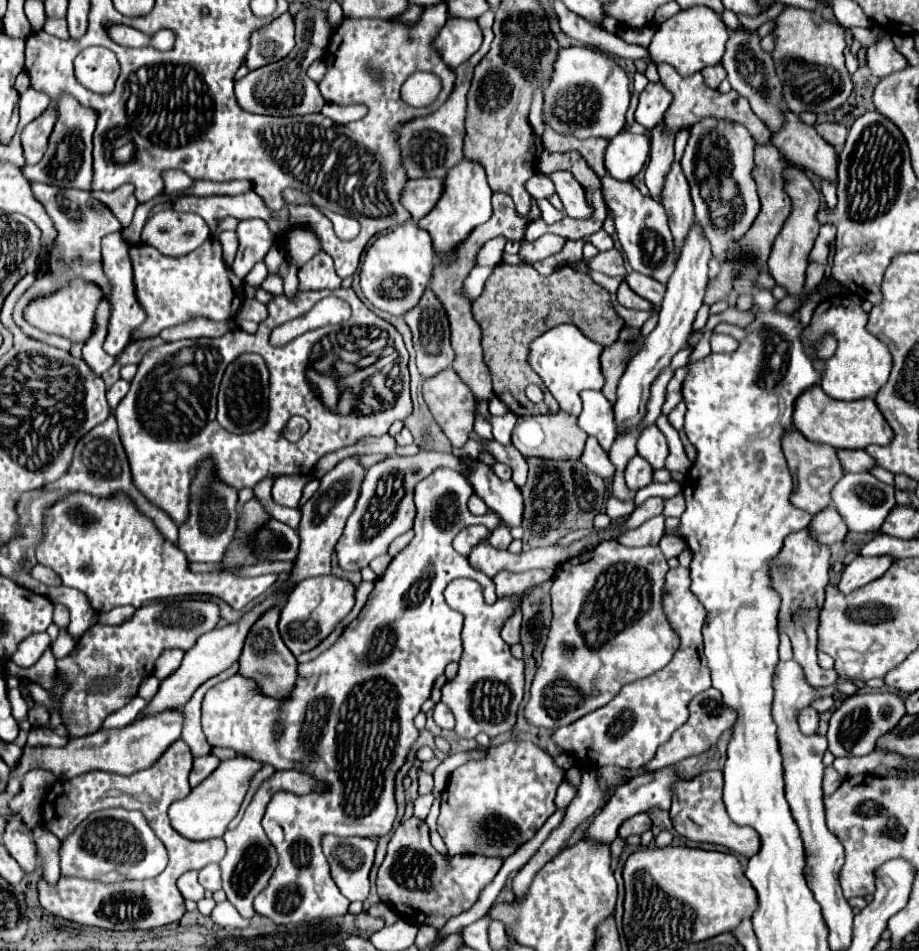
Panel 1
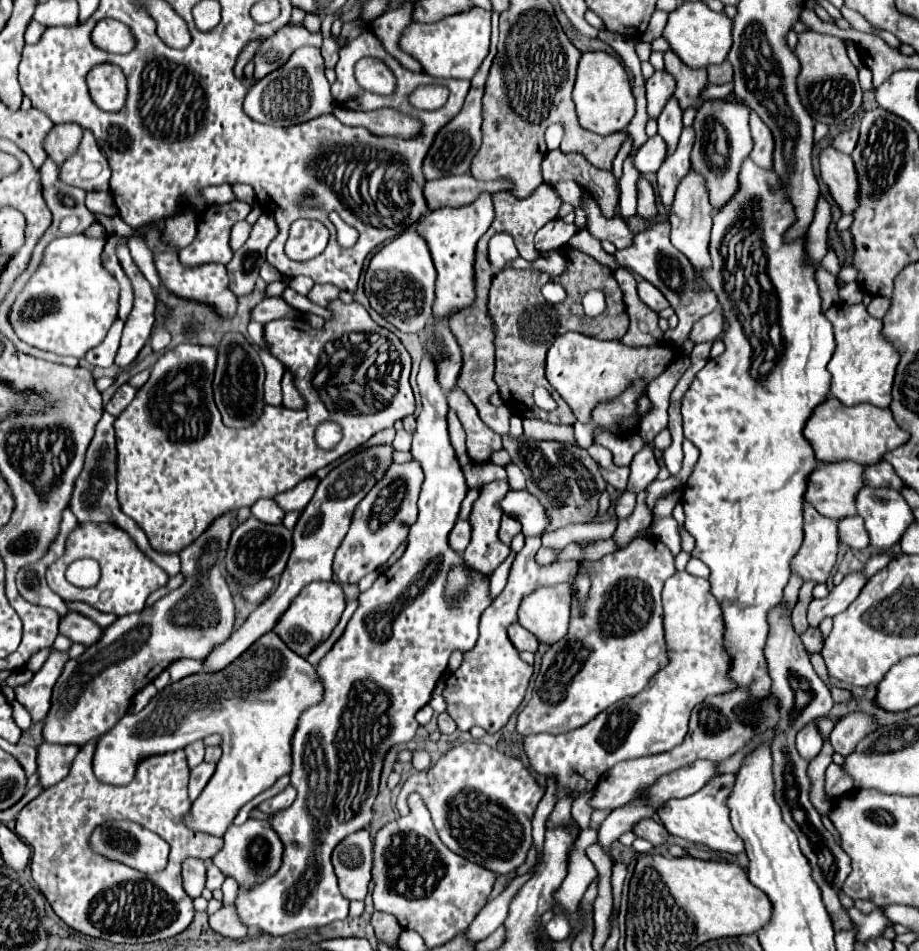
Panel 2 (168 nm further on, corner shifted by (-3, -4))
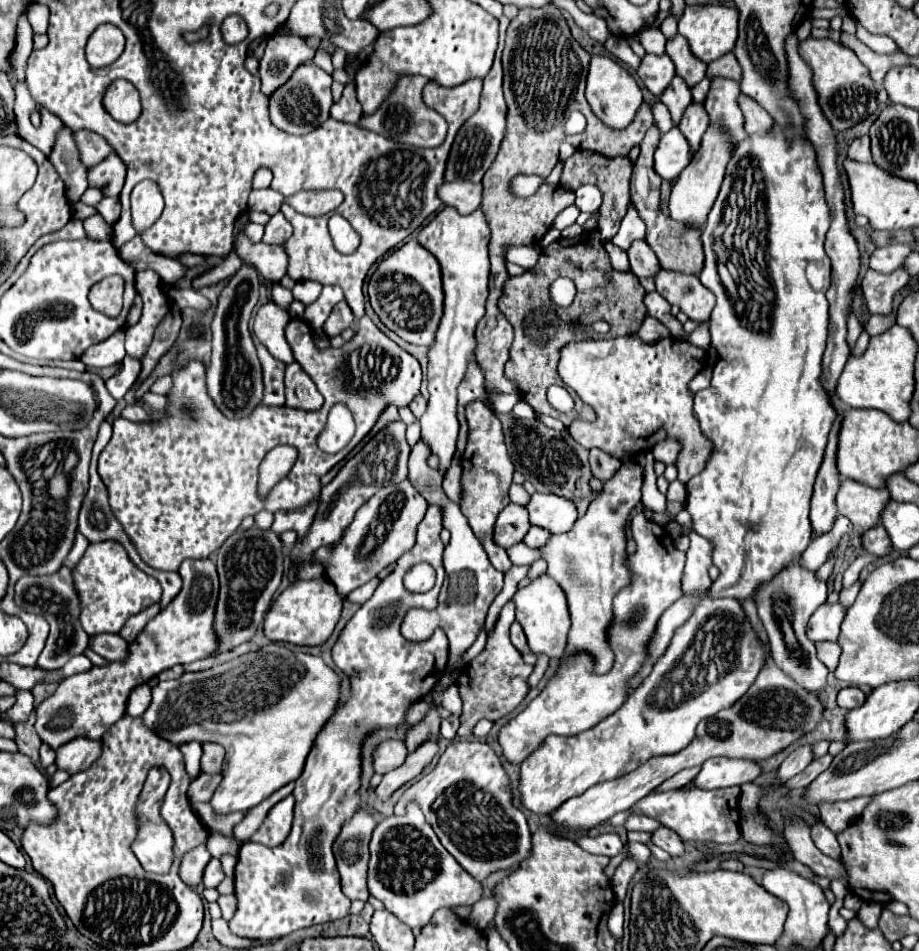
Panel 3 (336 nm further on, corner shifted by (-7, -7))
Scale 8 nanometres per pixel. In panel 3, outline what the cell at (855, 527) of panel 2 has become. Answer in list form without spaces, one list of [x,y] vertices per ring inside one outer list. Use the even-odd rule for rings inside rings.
[[[876,524],[870,530],[864,530],[860,534],[860,544],[864,552],[872,552],[876,556],[884,556],[886,550],[890,550],[890,538],[882,524]]]

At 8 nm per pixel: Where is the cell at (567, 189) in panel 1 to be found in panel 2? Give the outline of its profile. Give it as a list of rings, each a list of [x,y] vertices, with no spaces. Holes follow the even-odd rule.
[[[586,193],[586,211],[588,211],[588,231],[602,239],[608,239],[616,245],[616,249],[622,247],[630,247],[630,243],[634,243],[634,233],[630,231],[630,227],[626,225],[624,219],[614,217],[614,219],[604,219],[596,201],[590,197],[590,193]]]

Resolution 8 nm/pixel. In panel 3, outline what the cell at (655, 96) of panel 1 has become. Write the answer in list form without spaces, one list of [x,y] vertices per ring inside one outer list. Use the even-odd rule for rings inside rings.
[[[648,54],[642,58],[642,64],[638,68],[638,76],[654,96],[662,96],[664,90],[670,86],[672,78],[676,76],[676,70],[666,54],[664,56]]]

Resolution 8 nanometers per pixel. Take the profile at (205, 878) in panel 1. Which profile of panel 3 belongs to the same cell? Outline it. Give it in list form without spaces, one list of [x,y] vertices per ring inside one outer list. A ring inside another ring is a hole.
[[[212,858],[204,870],[204,886],[206,888],[216,888],[224,880],[224,872],[220,868],[220,860]]]

